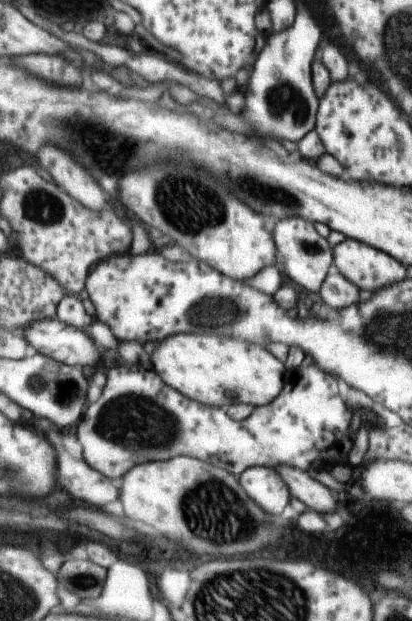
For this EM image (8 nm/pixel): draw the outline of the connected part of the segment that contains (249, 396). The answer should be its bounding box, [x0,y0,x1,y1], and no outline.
[149,333,285,409]

